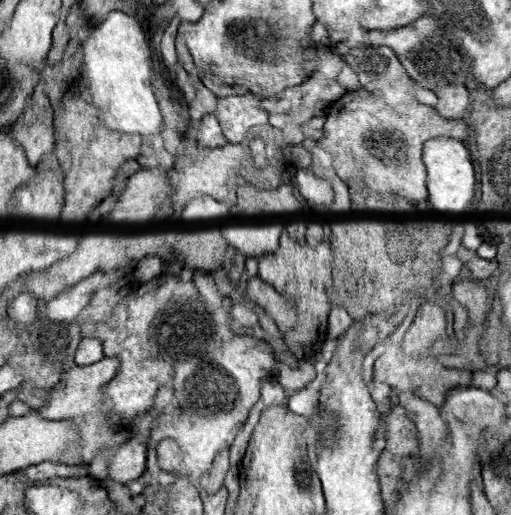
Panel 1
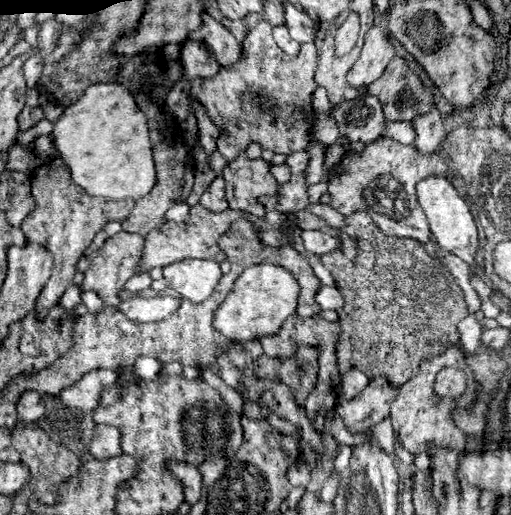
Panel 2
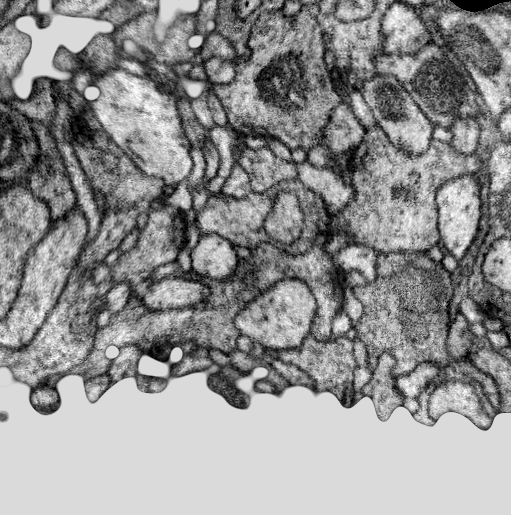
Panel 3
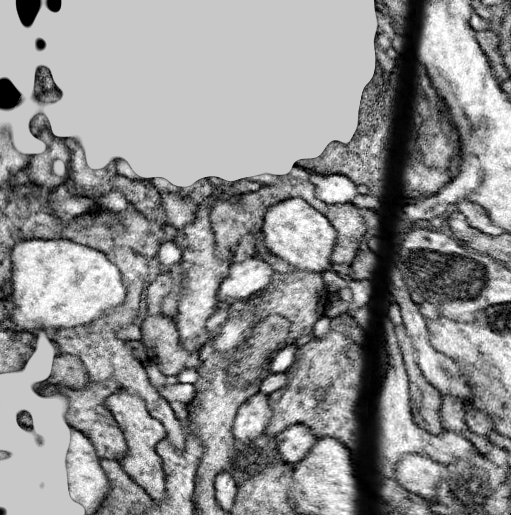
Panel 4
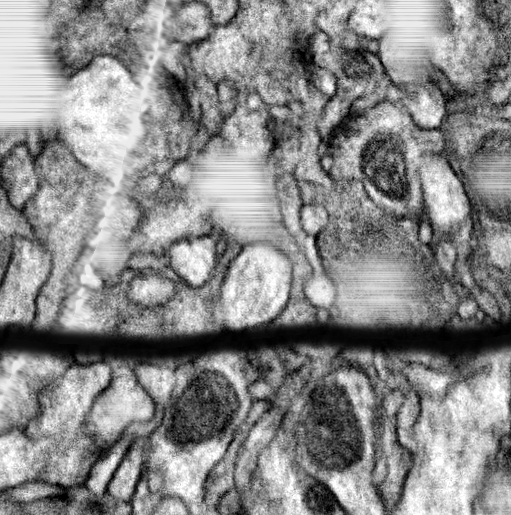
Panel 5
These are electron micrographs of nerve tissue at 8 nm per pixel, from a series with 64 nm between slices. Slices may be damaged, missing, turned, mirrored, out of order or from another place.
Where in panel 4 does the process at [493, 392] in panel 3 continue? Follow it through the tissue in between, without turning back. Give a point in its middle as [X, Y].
[367, 124]

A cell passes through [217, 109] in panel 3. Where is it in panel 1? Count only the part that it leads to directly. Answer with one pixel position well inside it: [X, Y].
[184, 57]

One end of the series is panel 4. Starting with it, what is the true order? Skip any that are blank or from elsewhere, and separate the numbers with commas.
4, 5, 2, 1, 3

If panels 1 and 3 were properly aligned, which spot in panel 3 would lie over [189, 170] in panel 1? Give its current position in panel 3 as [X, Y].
[208, 212]

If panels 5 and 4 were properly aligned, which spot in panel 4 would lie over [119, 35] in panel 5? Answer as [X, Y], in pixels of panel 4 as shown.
[3, 223]

